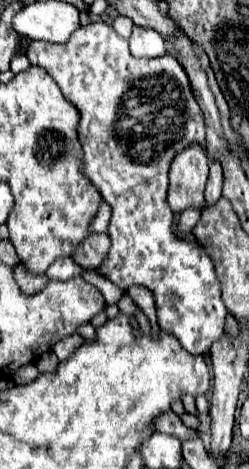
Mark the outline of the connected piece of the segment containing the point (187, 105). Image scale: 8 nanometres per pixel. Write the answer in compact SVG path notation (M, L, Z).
M92 22L78 28L66 44L48 44L42 40L30 42L26 56L32 64L42 66L60 86L64 98L78 108L78 136L84 148L84 172L92 184L100 188L102 198L112 206L112 220L108 226L112 246L106 260L98 266L98 272L122 290L128 290L132 284L150 288L156 300L158 324L172 332L190 354L208 354L212 342L220 340L224 334L228 310L220 296L220 284L212 260L200 244L182 240L172 232L174 216L166 202L168 168L172 158L192 144L206 148L204 116L192 96L192 86L182 64L168 54L150 60L134 58L128 50L128 42L106 22Z

